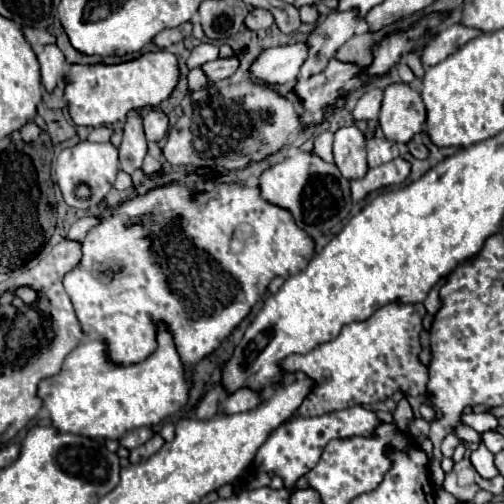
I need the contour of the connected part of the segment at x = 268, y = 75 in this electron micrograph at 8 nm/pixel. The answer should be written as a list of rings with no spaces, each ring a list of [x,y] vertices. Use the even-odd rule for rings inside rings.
[[[295,42],[289,46],[275,46],[263,50],[253,64],[249,66],[249,74],[267,86],[281,86],[297,80],[299,68],[307,58],[307,44]]]

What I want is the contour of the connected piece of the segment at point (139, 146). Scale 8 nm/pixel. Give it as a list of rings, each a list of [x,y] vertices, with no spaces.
[[[139,112],[129,114],[123,130],[123,142],[119,146],[119,168],[127,174],[133,174],[141,168],[147,156],[147,140],[141,126]]]

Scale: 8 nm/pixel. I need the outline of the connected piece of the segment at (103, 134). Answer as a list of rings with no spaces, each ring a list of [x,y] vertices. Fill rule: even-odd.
[[[99,126],[99,128],[93,128],[91,132],[89,132],[89,138],[87,140],[91,140],[91,142],[109,142],[109,136],[111,136],[111,128],[107,128],[107,126]]]

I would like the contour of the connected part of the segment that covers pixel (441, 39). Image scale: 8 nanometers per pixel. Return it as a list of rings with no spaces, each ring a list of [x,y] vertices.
[[[453,24],[445,30],[439,30],[431,42],[427,44],[427,48],[421,52],[421,60],[423,60],[423,66],[433,66],[433,64],[439,64],[443,58],[451,56],[457,48],[461,48],[463,44],[467,44],[469,40],[477,38],[479,34],[483,34],[481,30],[477,28],[469,28],[469,26],[463,26],[463,24]]]

